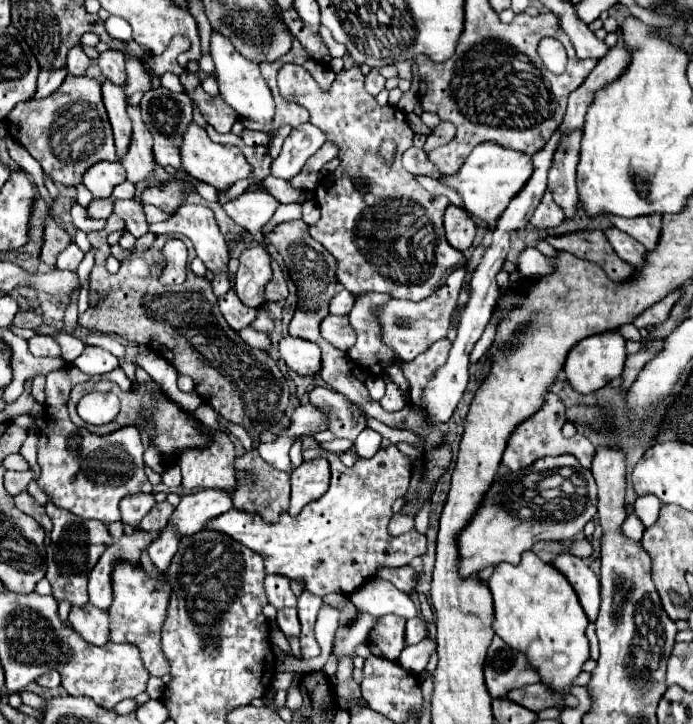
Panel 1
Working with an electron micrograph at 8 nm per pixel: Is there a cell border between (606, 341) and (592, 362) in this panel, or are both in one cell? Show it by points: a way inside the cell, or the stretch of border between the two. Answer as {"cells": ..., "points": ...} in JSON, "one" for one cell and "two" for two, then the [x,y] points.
{"cells":"one","points":[[607,362]]}

